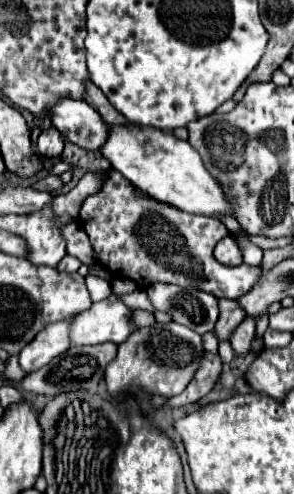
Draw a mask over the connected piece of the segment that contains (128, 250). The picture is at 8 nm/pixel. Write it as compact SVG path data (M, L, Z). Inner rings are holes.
M113 169L107 173L101 191L85 199L79 221L91 239L99 263L113 275L123 275L137 283L147 281L147 285L151 285L163 281L199 289L219 299L239 299L241 295L249 293L263 275L260 266L243 263L227 267L215 261L215 243L227 235L227 227L219 219L191 215L159 203L157 199L141 199L133 193L133 185Z

